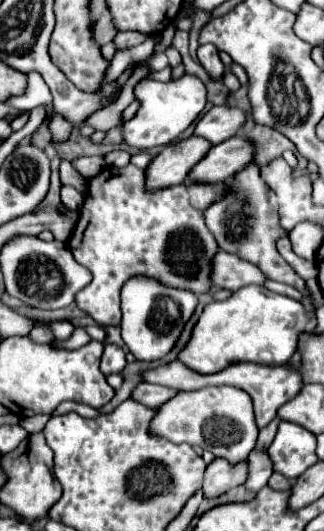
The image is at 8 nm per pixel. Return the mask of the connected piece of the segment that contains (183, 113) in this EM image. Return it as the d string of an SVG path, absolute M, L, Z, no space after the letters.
M183 75L177 81L149 81L143 79L135 87L135 97L141 99L141 109L137 111L135 119L125 121L123 139L135 149L151 149L157 145L169 145L179 133L183 133L203 111L207 103L207 91L199 77Z

